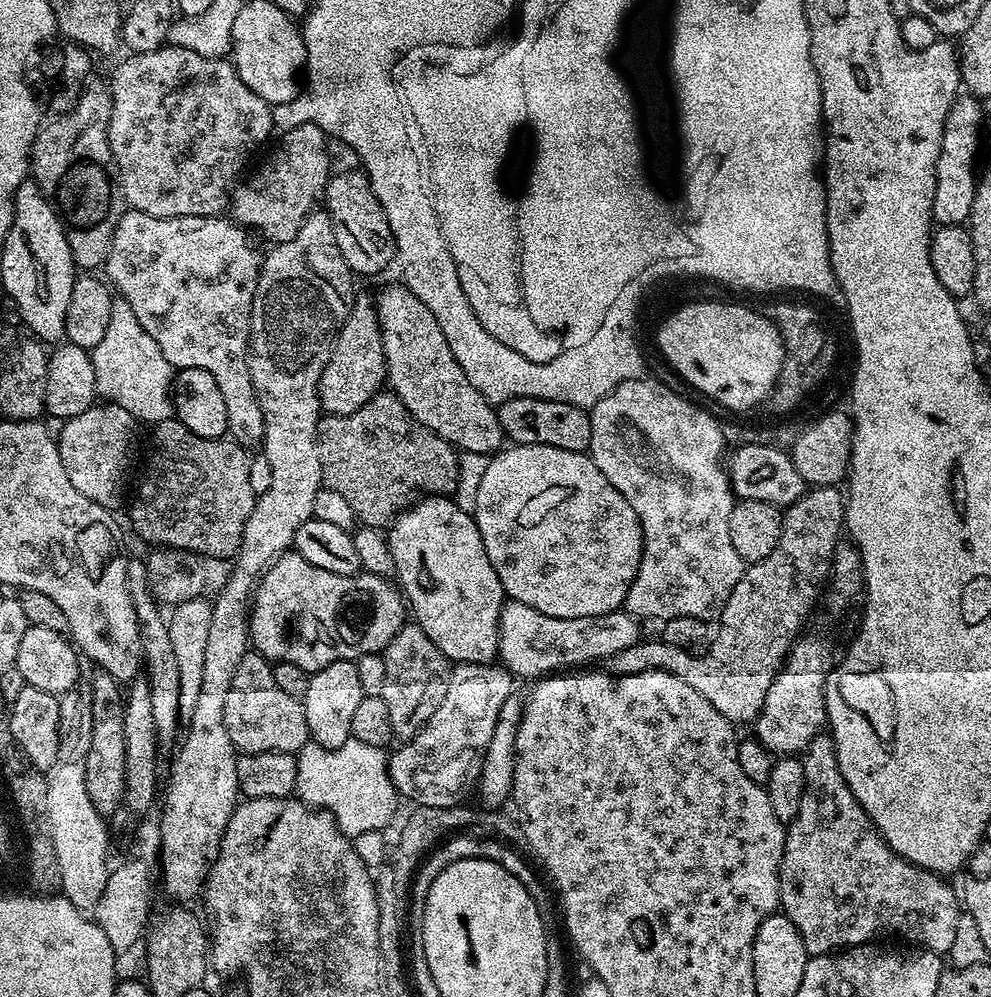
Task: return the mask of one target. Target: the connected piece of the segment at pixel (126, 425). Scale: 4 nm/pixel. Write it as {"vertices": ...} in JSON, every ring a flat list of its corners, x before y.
{"vertices":[[97,402,90,410,63,421,61,428,64,429,58,432,58,443,70,483,90,502,116,510,124,496,124,479,132,468,132,451,136,448,138,422,130,410,111,402]]}

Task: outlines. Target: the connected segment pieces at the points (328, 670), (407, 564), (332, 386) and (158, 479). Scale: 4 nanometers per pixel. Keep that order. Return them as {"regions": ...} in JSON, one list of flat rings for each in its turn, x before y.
{"regions":[[[339,660,330,662,330,666,309,675,302,699,311,743,323,748,337,748,342,746,342,742,352,739,350,722,354,718,354,709,366,694,366,688,360,681,360,672,356,667,353,661]],[[425,495,423,498,417,499,415,503,404,509,395,520,392,521,386,532,388,545,390,546,390,554,394,554,394,566,396,567,395,579,398,581,399,587,402,589,402,595,406,601,407,607,414,615,415,623,419,624,420,629,428,635,430,642,434,642,434,646,438,646,438,650,442,650,442,654,449,662,456,664,491,664,497,659,498,638,500,637,500,611,503,610,506,603,506,593,502,582,498,578,498,574,494,570,494,566,490,566,490,558,486,558,486,546,482,546,482,534,478,530,473,514,464,513,456,505,455,499,449,498,447,495,433,496]],[[357,295,349,307,346,322,336,336,330,362,326,362,326,370,322,370,320,407,330,416,354,414,354,410,366,406,366,402,370,402,370,398,374,398,385,387,387,375,376,305,371,295]],[[175,418,164,420,161,424,155,425,151,429,152,432,152,453,148,456,148,469,144,472,144,477,140,480,140,485,136,488,136,497,132,500,132,528,145,540,149,546,159,546,161,548,182,548,186,551,197,552,200,555,221,556,225,558,235,557,240,550,242,542,242,530,245,528,246,522,249,520,250,514,253,512,253,506,256,504,256,496,250,485,249,462,251,455,249,451,229,437,220,437,218,439,198,438,198,434,194,434,190,430,186,430,186,426,182,426,182,422]]]}

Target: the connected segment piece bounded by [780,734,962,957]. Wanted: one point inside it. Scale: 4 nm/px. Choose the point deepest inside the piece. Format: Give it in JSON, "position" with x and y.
{"position":[842,885]}

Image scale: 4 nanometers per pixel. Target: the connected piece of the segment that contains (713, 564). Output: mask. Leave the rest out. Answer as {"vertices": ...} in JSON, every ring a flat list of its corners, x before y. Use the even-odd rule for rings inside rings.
{"vertices":[[630,378,626,382,622,382,590,410,590,446,587,455,591,456,594,466,598,466,598,470,602,470,602,474,606,474,606,482,610,482,610,486,614,486,614,490,618,490,618,494,622,494,622,498,626,498,626,502,630,502,630,506,634,506,634,514,638,514,644,535,644,553,640,559,638,574,624,599,624,608,633,616,643,618,645,621,648,619,663,622,675,616,689,616,711,621,712,616,719,617,727,609,730,594,734,590,734,586,740,584,746,567,738,550,734,550,734,542,730,542,730,510,734,503,734,493,728,482,728,474,724,465,726,460,724,432,720,429,719,422,706,409,691,404,686,397,679,396,674,389,667,388,662,381,648,379]]}

